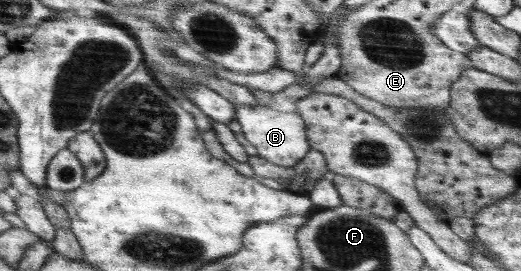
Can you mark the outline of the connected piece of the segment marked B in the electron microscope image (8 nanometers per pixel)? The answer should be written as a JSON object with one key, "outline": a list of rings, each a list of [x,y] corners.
{"outline":[[[256,104],[235,105],[235,118],[244,131],[244,137],[257,149],[257,154],[271,164],[293,168],[309,152],[306,126],[295,113],[272,111],[268,106]]]}

